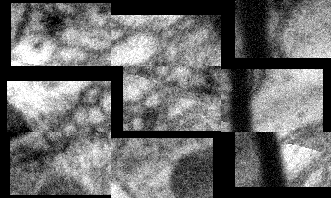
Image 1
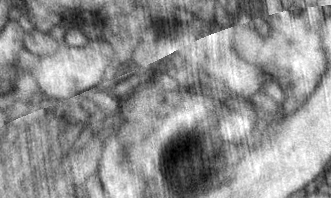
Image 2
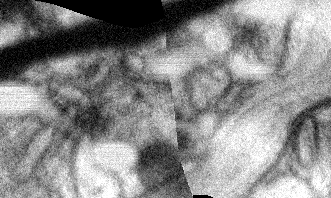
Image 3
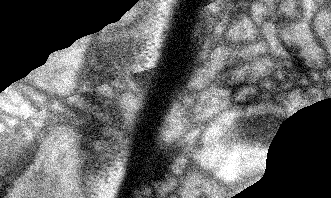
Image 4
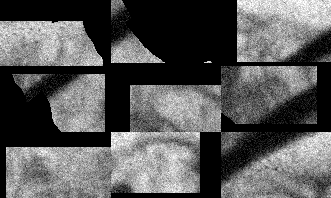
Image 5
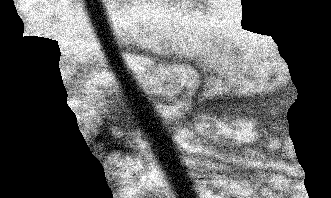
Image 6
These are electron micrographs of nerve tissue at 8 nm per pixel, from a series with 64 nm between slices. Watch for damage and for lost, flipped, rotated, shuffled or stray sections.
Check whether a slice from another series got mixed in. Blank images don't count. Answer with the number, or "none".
6

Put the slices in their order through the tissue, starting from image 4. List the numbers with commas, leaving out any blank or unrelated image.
4, 1, 5, 2, 3

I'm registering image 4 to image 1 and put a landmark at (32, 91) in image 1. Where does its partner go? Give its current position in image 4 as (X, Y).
(318, 1)

